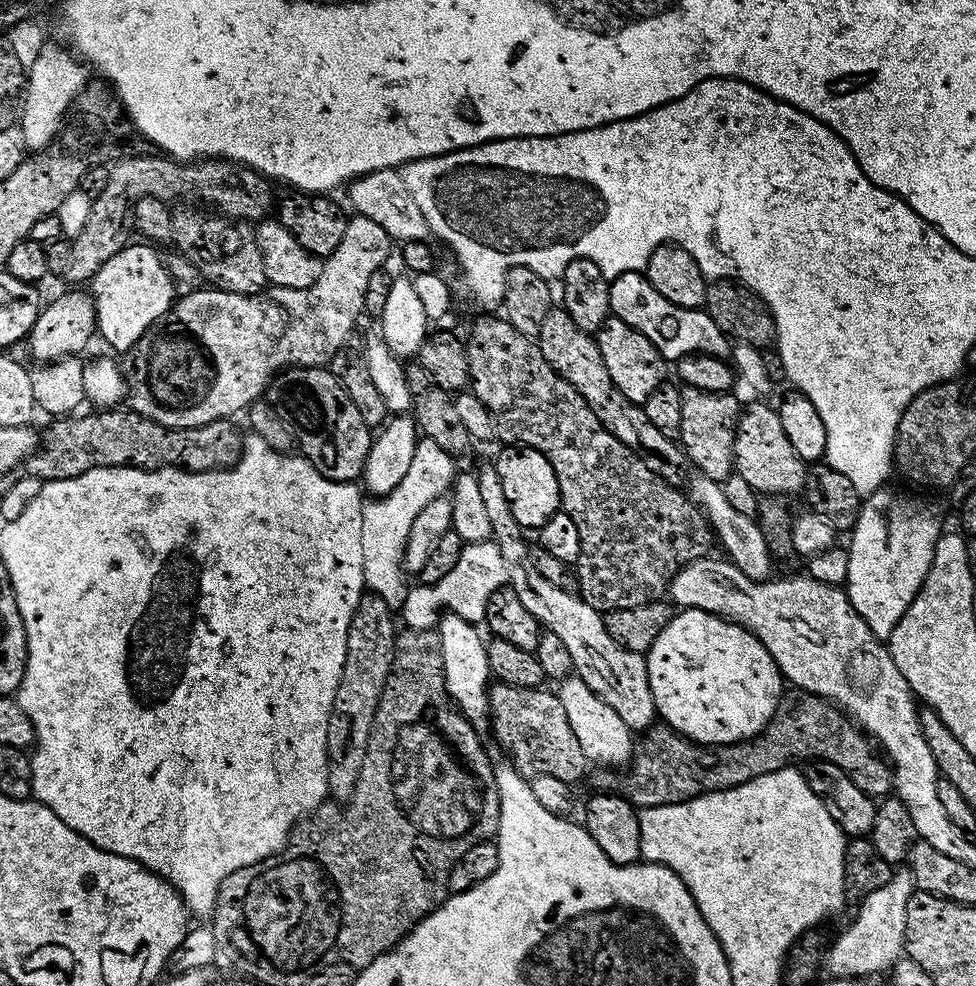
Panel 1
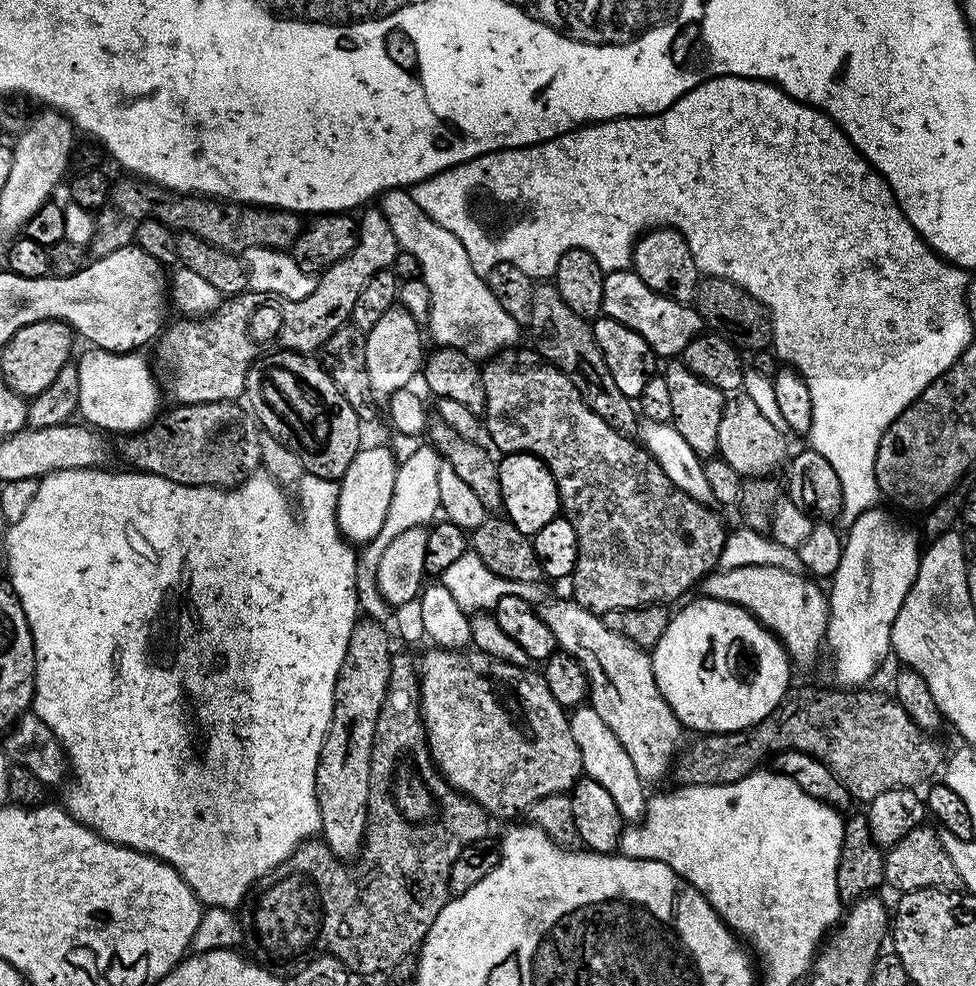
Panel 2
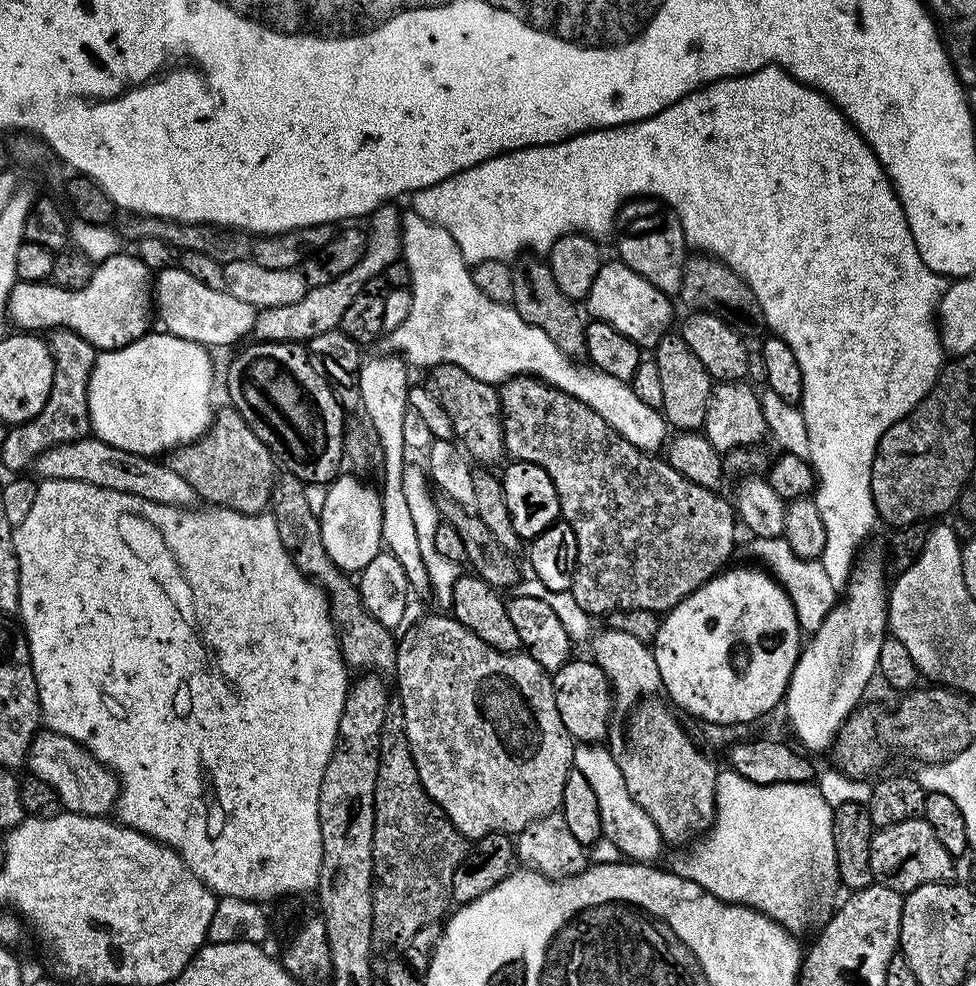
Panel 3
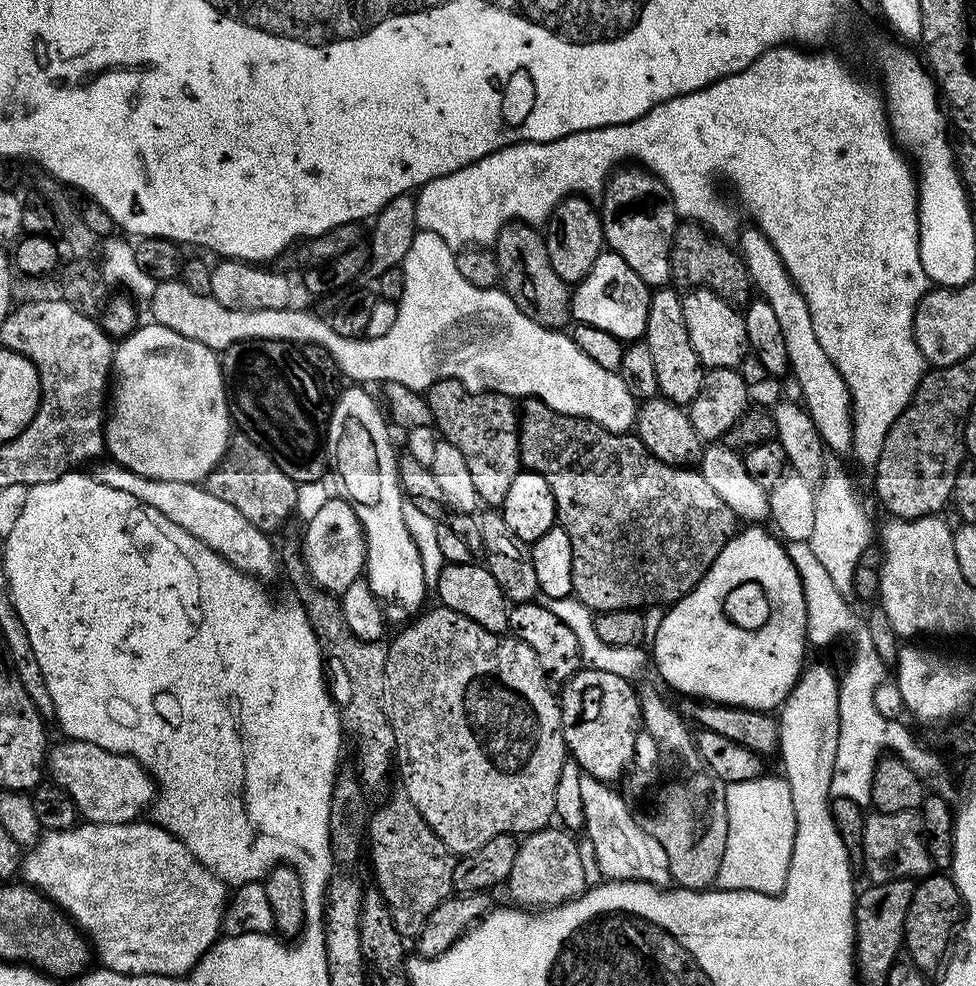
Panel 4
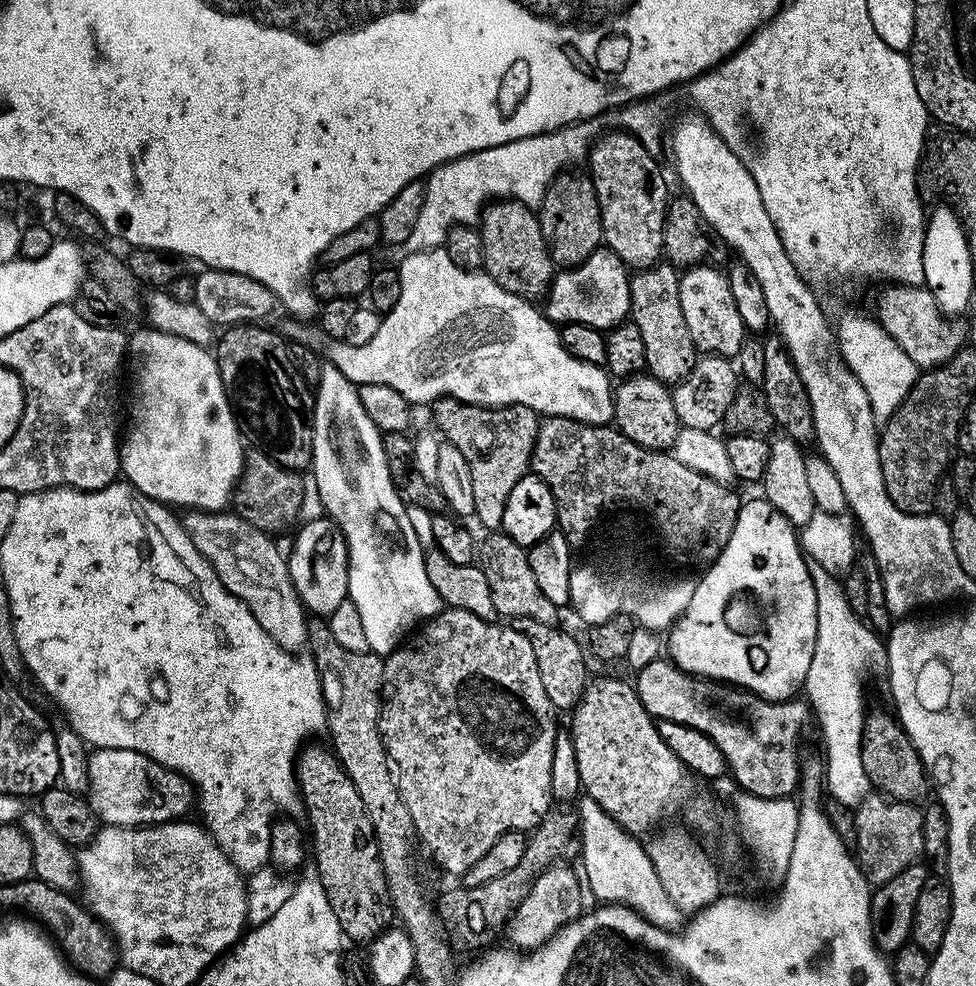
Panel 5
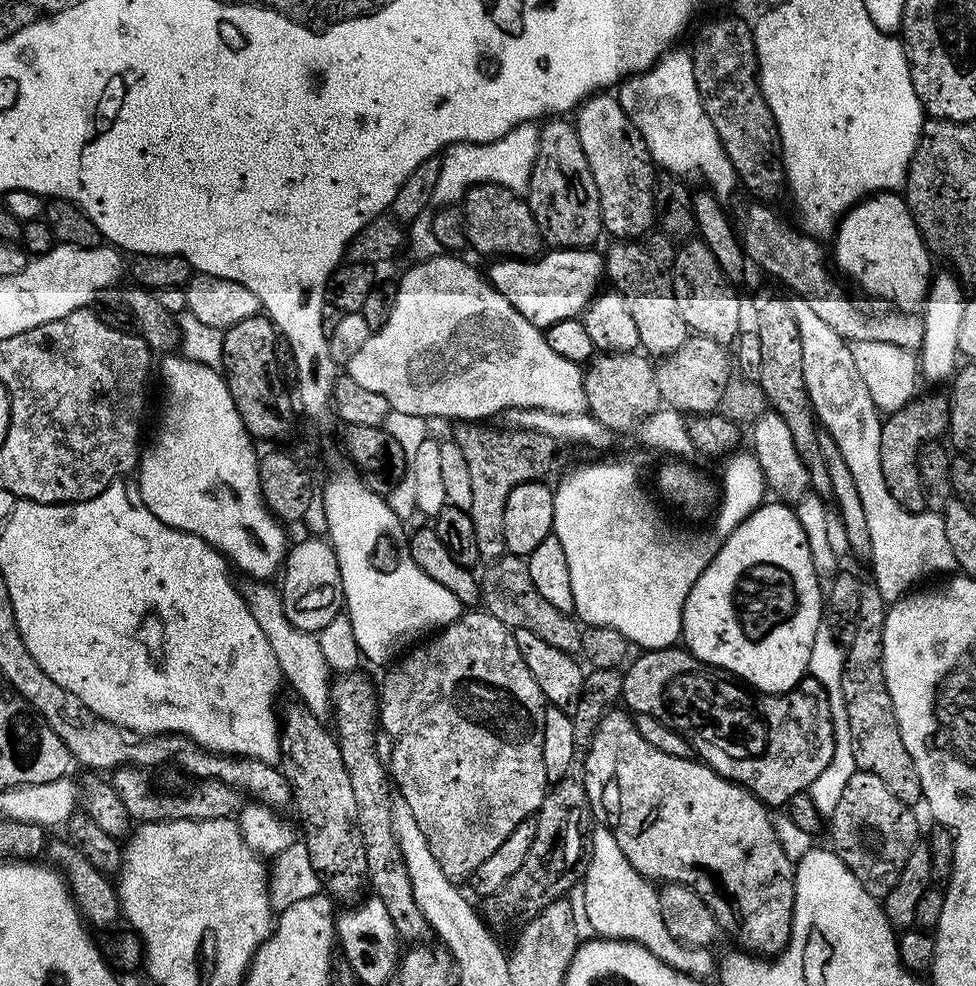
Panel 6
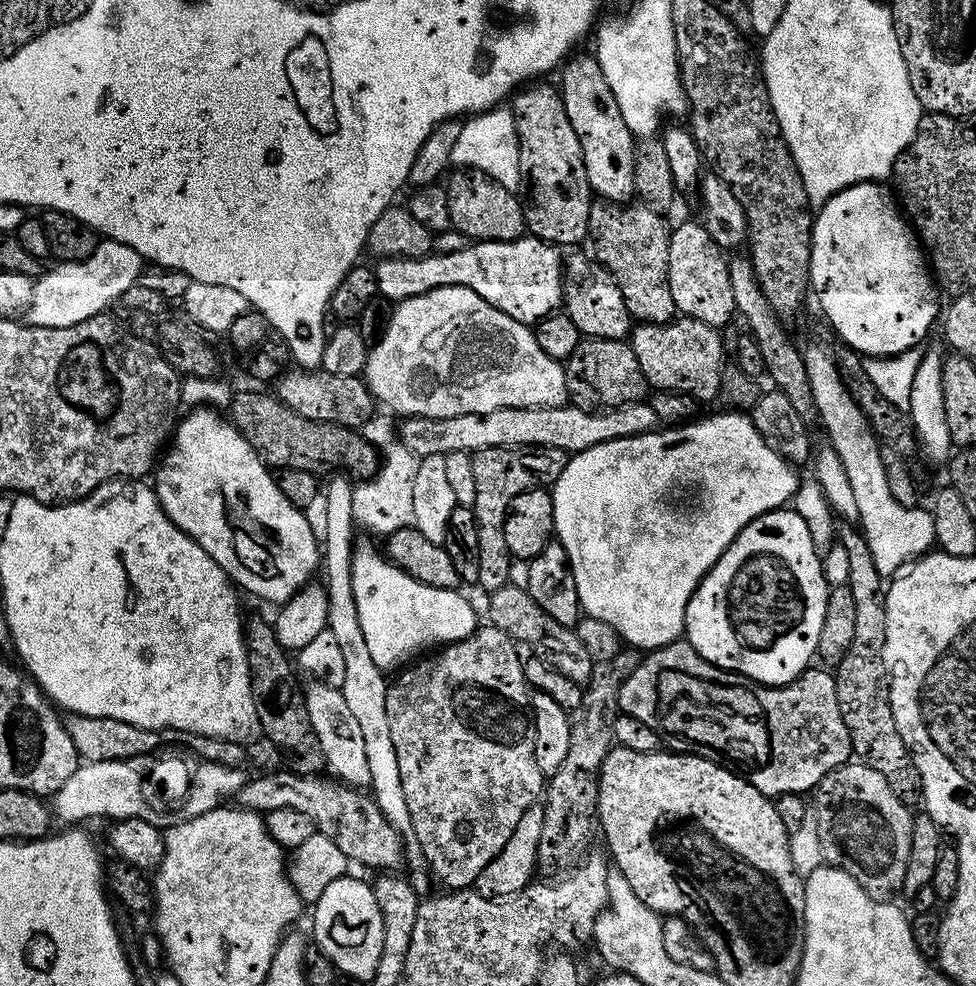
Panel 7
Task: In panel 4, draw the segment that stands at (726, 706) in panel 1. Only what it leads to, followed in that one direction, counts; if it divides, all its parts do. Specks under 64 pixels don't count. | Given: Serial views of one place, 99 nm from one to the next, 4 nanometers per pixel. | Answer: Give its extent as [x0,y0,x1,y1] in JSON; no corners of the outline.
[650,526,808,710]

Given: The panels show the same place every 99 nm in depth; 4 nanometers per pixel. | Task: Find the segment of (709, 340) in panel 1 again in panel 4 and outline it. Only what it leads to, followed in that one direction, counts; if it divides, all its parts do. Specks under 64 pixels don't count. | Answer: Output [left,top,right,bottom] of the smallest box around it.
[570,250,650,342]

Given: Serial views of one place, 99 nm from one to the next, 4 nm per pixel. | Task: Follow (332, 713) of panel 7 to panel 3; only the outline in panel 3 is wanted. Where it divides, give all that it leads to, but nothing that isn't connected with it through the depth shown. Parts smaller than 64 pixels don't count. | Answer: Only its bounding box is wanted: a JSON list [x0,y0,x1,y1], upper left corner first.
[34,434,198,506]

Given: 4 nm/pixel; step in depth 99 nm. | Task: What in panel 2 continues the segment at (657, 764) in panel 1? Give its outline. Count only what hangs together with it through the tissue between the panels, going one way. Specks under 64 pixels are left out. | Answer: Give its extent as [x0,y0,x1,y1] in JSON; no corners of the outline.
[674,686,946,802]

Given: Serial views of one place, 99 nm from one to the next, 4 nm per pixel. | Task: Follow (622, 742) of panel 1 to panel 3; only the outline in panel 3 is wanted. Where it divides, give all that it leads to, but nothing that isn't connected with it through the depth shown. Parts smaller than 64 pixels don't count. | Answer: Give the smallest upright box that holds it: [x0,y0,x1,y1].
[572,742,662,862]

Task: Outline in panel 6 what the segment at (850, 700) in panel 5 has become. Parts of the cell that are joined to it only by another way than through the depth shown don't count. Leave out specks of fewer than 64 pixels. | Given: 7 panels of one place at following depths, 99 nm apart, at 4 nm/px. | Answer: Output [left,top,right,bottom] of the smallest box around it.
[807,626,858,816]

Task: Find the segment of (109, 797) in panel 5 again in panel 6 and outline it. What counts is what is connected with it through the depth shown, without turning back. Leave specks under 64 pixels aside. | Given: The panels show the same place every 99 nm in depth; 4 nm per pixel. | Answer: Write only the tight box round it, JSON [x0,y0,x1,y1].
[112,766,246,823]

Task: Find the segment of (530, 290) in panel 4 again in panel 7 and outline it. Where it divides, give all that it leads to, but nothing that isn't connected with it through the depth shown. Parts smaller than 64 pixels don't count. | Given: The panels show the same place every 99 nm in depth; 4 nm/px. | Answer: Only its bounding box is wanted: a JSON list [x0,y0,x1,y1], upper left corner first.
[446,167,526,241]

